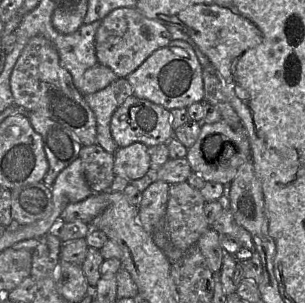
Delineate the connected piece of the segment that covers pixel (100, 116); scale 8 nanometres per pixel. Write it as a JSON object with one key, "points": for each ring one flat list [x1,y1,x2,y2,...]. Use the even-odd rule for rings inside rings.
{"points":[[109,85,98,92,83,96,96,117,96,142,107,152,114,154,119,147,112,137,110,122,119,106,116,103,112,86]]}

